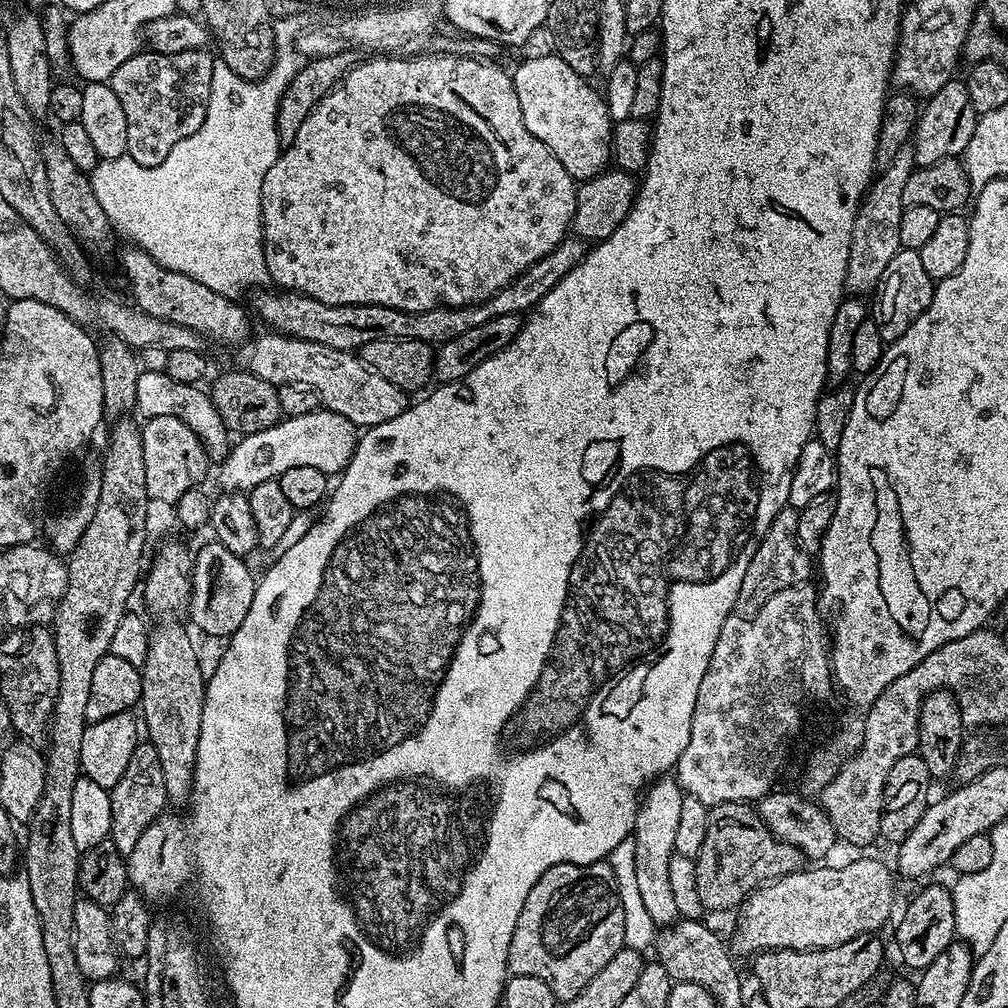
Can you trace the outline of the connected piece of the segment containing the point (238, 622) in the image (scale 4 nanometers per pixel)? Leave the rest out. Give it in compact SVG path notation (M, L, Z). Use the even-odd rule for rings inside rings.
M209 542L198 552L198 602L189 604L187 615L208 636L224 636L231 638L246 622L246 614L250 614L250 602L254 602L257 577L252 577L248 569L249 561L243 556L230 554L226 546Z

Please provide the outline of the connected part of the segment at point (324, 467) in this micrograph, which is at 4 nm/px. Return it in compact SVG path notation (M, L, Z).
M323 406L310 414L284 416L266 430L241 435L237 439L240 441L229 447L228 455L218 464L219 487L246 494L258 486L258 482L277 479L293 466L311 466L314 470L322 470L330 478L335 477L351 462L357 439L357 425Z

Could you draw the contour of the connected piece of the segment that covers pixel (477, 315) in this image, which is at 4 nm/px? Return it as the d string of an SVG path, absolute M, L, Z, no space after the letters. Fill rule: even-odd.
M565 238L561 244L554 246L550 254L538 258L518 278L514 278L505 288L500 288L488 300L480 304L467 304L461 308L435 308L421 312L394 310L390 306L374 306L373 304L347 304L334 306L326 302L318 302L300 292L287 290L260 290L255 293L256 312L265 320L269 329L293 340L318 342L322 346L334 346L334 350L355 353L366 342L382 342L383 340L405 340L406 342L422 342L439 346L458 338L458 334L466 334L473 326L482 326L482 322L490 322L490 318L502 314L527 314L535 309L543 298L578 262L582 262L586 251L585 241L579 238Z

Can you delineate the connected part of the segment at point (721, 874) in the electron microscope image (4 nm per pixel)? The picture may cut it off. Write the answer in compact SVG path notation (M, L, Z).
M726 802L708 808L708 825L702 848L695 856L698 898L705 913L739 909L751 892L801 871L806 857L797 848L776 839L748 802Z

